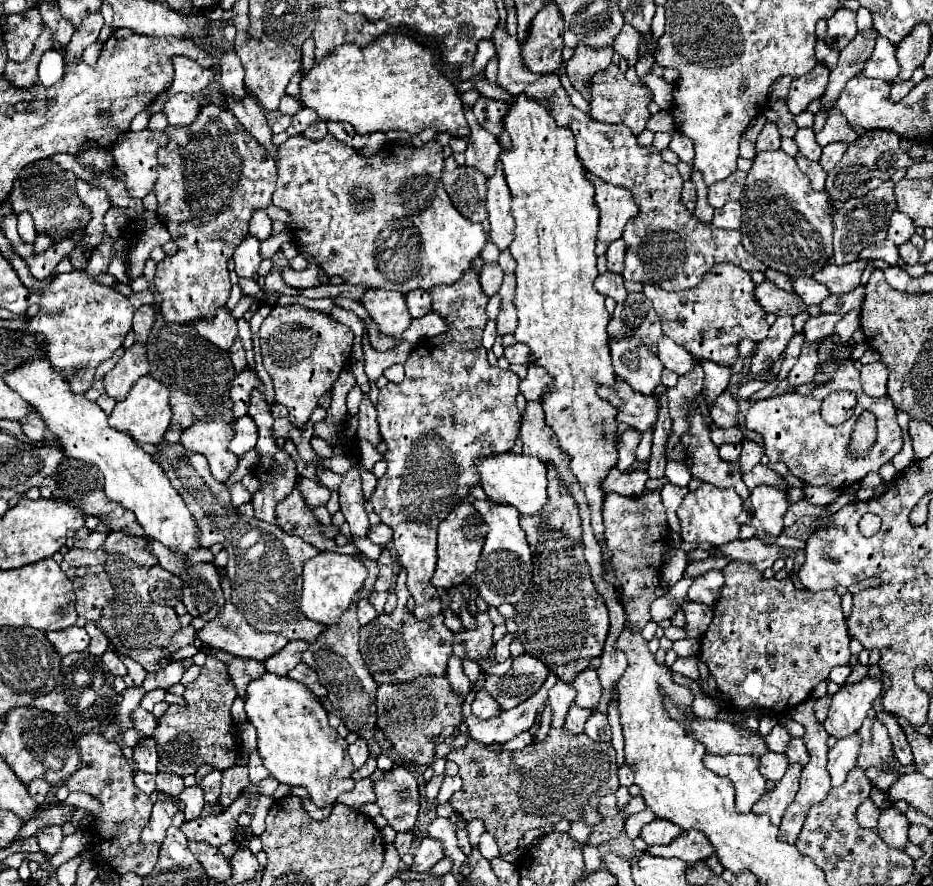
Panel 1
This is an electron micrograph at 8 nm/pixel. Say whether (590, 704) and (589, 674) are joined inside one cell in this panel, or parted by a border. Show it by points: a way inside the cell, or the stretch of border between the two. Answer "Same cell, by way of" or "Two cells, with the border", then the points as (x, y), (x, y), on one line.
Same cell, by way of (581, 681)

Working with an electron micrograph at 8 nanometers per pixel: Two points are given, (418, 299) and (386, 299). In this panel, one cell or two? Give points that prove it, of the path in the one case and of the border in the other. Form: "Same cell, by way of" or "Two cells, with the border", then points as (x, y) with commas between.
Two cells, with the border (405, 295), (406, 305), (409, 309), (409, 314), (411, 315), (412, 319)

